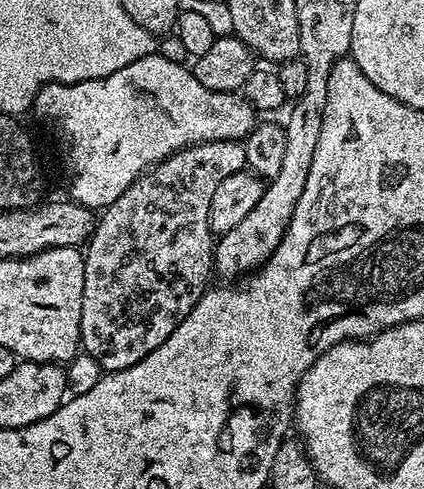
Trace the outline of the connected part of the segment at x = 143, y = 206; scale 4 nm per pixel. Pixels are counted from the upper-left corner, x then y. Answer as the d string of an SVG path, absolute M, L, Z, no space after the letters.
M213 140L195 144L193 148L181 148L178 152L172 153L167 160L162 160L159 164L147 168L138 179L132 182L132 186L128 186L128 190L124 190L124 194L120 194L120 198L116 198L116 202L109 204L97 217L94 232L84 248L86 258L84 262L84 302L80 310L80 330L82 331L81 347L102 367L103 373L123 372L128 366L141 362L148 354L156 351L170 337L172 330L176 330L176 326L180 326L182 319L194 309L196 302L211 283L210 276L212 277L216 243L215 233L211 232L208 226L208 210L212 203L212 194L216 194L216 186L220 186L220 182L224 182L224 178L239 171L243 164L242 144L237 140Z

